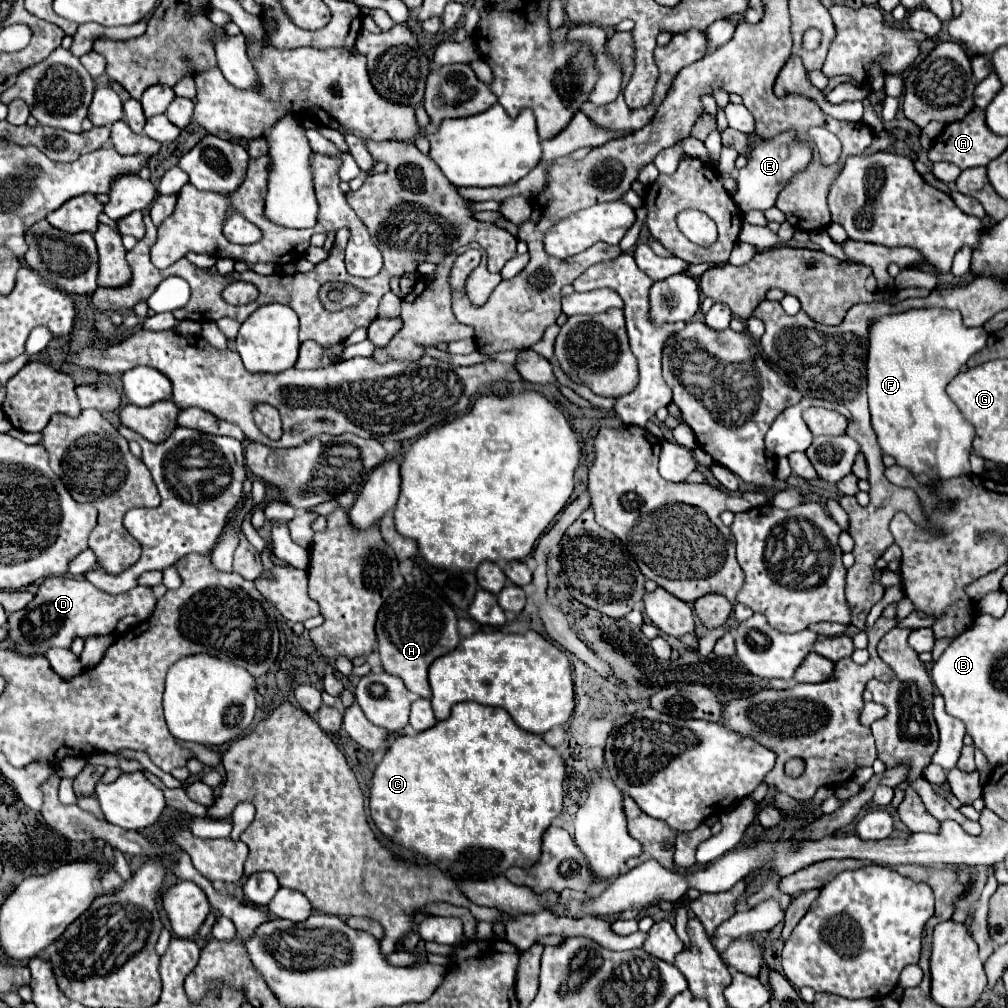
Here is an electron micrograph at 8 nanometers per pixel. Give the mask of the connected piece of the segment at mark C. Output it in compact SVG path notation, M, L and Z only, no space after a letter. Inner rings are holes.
M460 702L452 706L452 712L444 722L436 722L432 728L418 732L416 736L398 736L394 740L394 744L388 748L382 762L374 770L372 790L370 790L370 814L372 814L374 824L380 828L384 836L392 836L394 842L402 844L404 848L410 848L418 856L424 856L428 864L442 870L444 874L452 878L490 878L490 876L504 874L510 866L528 868L538 860L540 846L542 846L542 834L562 810L564 776L566 776L566 766L560 754L554 748L546 746L542 736L526 732L520 726L516 726L510 714L504 712L502 708L492 708L492 706L484 706L478 702Z

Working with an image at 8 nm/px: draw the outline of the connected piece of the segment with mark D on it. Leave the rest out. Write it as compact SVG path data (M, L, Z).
M52 576L40 584L38 594L28 604L28 608L8 616L8 624L10 624L8 638L16 642L18 654L36 656L36 654L44 654L52 646L70 648L74 638L112 634L116 630L118 620L128 614L136 614L138 618L146 620L152 616L154 606L156 606L156 598L152 594L152 588L148 586L136 586L124 594L108 596L108 592L98 592L98 588L84 578L76 580L68 576Z

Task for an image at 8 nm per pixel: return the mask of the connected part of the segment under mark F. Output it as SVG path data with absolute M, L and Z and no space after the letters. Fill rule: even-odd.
M920 308L880 316L880 320L872 320L868 330L868 400L872 428L882 452L894 456L896 462L908 468L914 476L928 474L932 480L948 480L970 474L968 458L974 428L946 394L946 384L962 370L972 354L984 348L988 332L984 328L966 328L960 312L948 308Z

